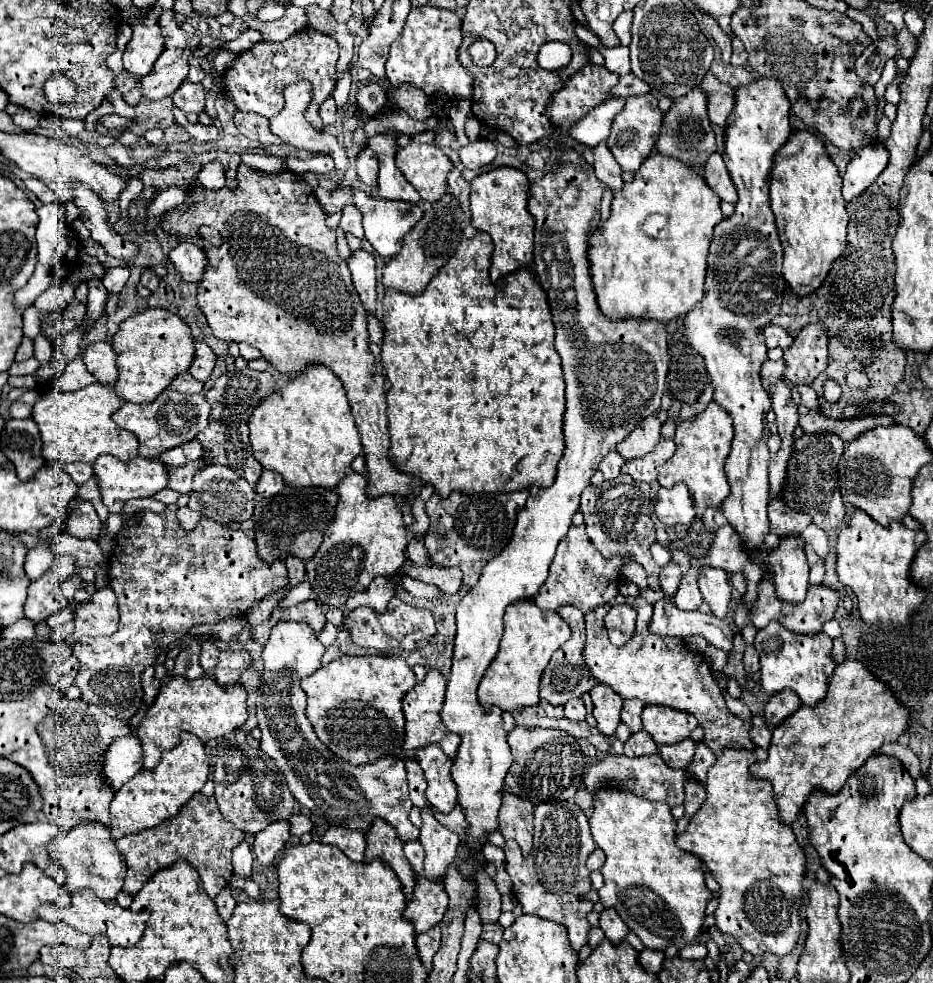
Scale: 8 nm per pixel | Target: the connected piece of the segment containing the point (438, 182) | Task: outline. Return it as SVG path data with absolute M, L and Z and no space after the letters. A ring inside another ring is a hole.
M411 142L397 152L395 164L425 202L435 202L449 192L447 176L455 164L437 144Z

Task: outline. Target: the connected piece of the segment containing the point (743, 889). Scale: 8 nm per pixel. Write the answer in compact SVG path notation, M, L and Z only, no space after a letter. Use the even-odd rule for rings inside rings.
M725 750L721 756L717 756L717 762L707 774L707 802L691 818L687 830L677 836L677 846L685 852L699 856L721 886L719 908L715 910L717 928L721 932L733 934L743 950L751 952L753 956L765 952L785 956L791 954L801 934L801 900L807 856L797 844L793 828L779 818L779 808L775 804L771 782L751 776L749 766L749 756L741 754L739 750Z

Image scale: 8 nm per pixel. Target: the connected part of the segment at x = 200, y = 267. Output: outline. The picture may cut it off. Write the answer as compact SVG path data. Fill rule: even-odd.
M179 242L171 252L169 260L185 282L199 282L203 278L207 256L203 250L191 242Z

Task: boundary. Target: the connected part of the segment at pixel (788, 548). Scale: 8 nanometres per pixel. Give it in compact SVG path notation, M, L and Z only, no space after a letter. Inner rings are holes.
M789 536L767 554L767 562L775 578L777 598L789 604L801 604L807 594L809 564L803 548L805 542L799 536Z

